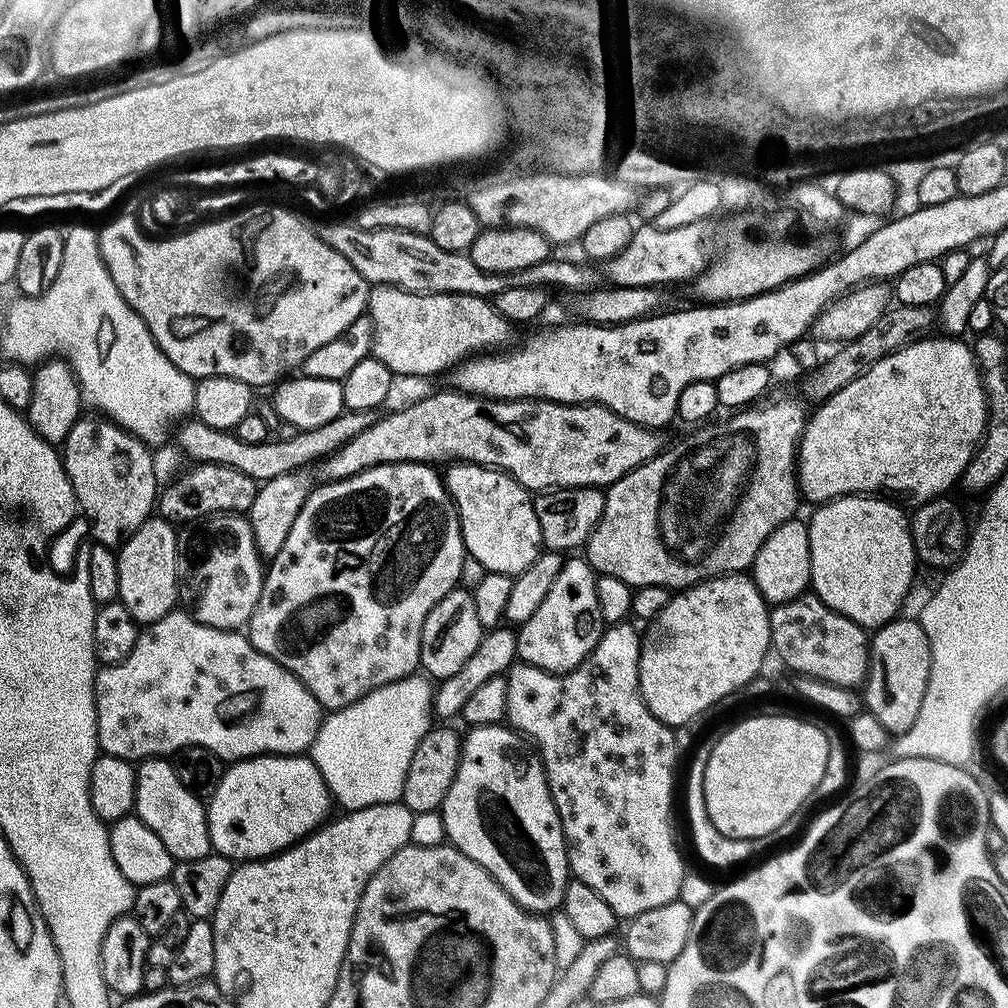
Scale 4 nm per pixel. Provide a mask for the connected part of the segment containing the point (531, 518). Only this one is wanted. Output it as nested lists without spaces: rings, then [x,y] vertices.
[[[452,462],[447,465],[448,473],[443,473],[442,479],[452,501],[456,503],[456,513],[460,519],[460,529],[464,539],[464,551],[469,556],[482,562],[485,572],[501,572],[513,578],[542,551],[540,531],[538,530],[538,514],[534,514],[533,497],[528,489],[523,488],[513,478],[501,472],[499,468],[484,468],[481,464],[465,464]]]

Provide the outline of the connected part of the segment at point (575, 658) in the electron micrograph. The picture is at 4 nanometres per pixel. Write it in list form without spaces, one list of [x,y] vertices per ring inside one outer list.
[[[565,559],[554,586],[550,586],[550,594],[542,601],[542,606],[534,610],[529,620],[519,625],[516,632],[516,655],[523,663],[533,664],[535,668],[541,668],[544,672],[563,674],[572,672],[588,655],[598,646],[600,636],[606,627],[602,618],[602,610],[598,610],[598,594],[596,593],[596,578],[598,573],[592,569],[587,559]]]

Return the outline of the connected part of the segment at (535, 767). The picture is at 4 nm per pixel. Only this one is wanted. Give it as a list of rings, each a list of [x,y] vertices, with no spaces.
[[[503,723],[469,727],[467,731],[460,742],[460,761],[454,782],[438,809],[446,826],[446,837],[451,847],[485,868],[518,906],[527,912],[551,914],[563,905],[570,869],[568,841],[564,838],[564,827],[550,794],[540,754],[515,728]]]

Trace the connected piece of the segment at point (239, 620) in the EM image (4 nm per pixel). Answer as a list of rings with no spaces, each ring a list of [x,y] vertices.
[[[221,512],[176,533],[176,582],[183,607],[200,624],[240,630],[254,614],[262,594],[265,561],[254,542],[247,515]]]

